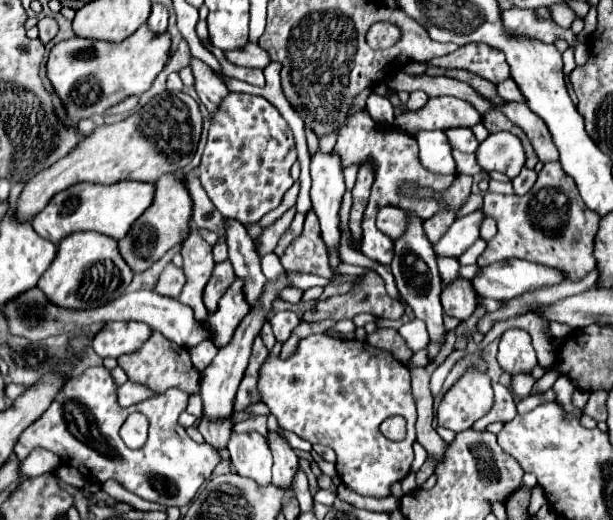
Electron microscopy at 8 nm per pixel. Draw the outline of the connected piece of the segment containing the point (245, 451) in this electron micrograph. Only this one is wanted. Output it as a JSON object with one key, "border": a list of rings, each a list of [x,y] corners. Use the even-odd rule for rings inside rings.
{"border":[[[231,433],[227,449],[231,453],[233,469],[239,475],[251,477],[261,485],[269,485],[273,461],[267,439],[261,433]]]}

